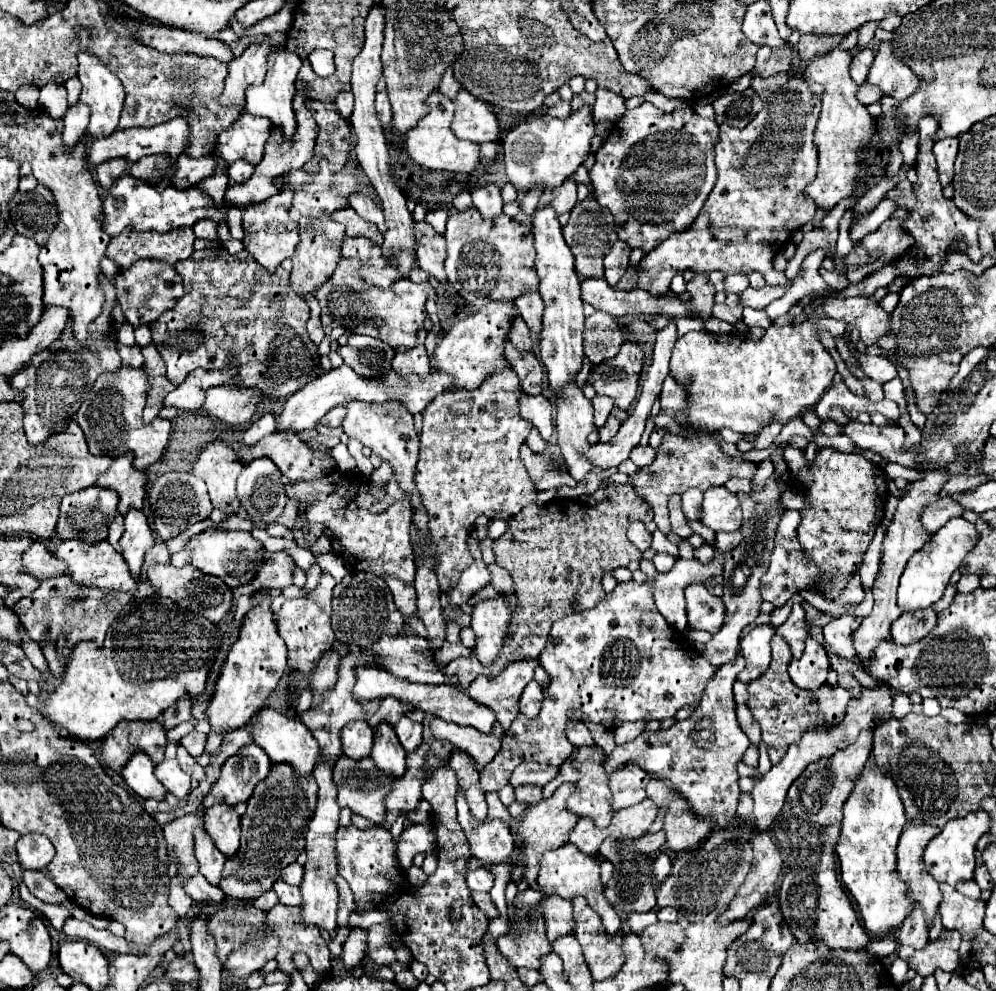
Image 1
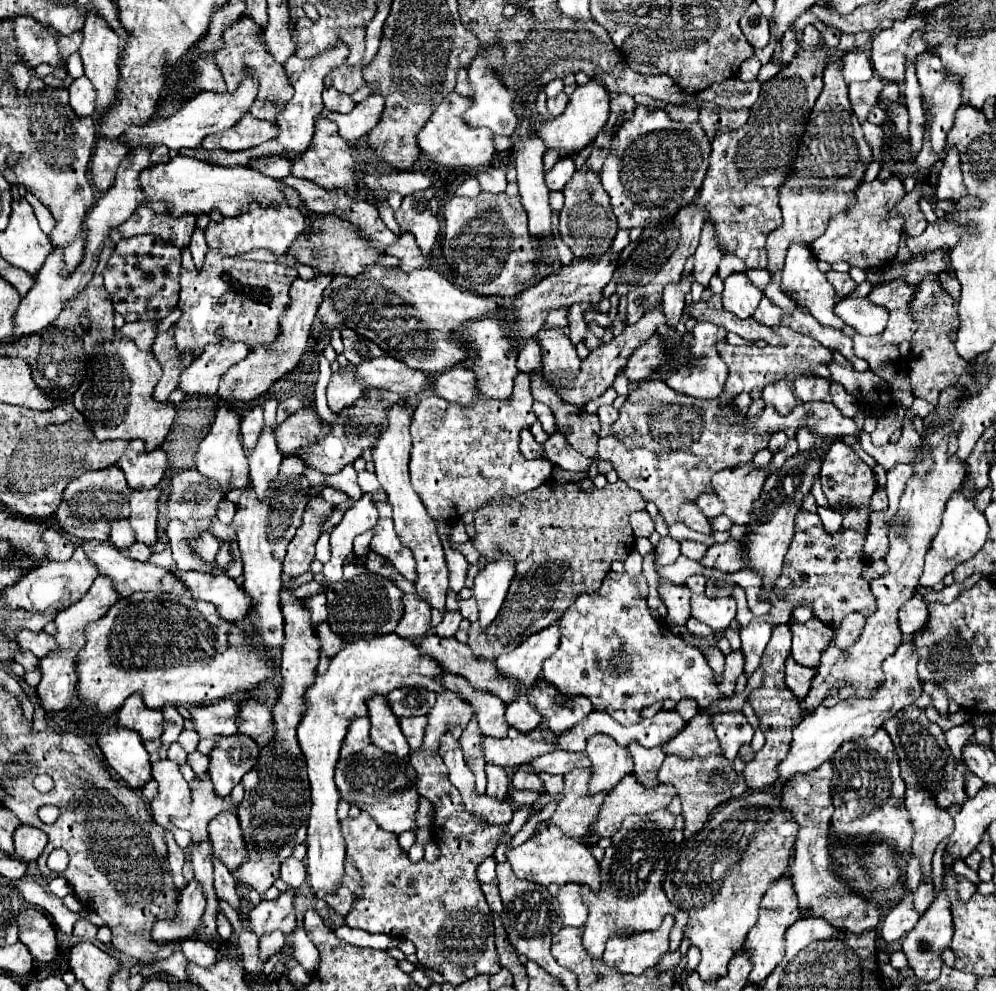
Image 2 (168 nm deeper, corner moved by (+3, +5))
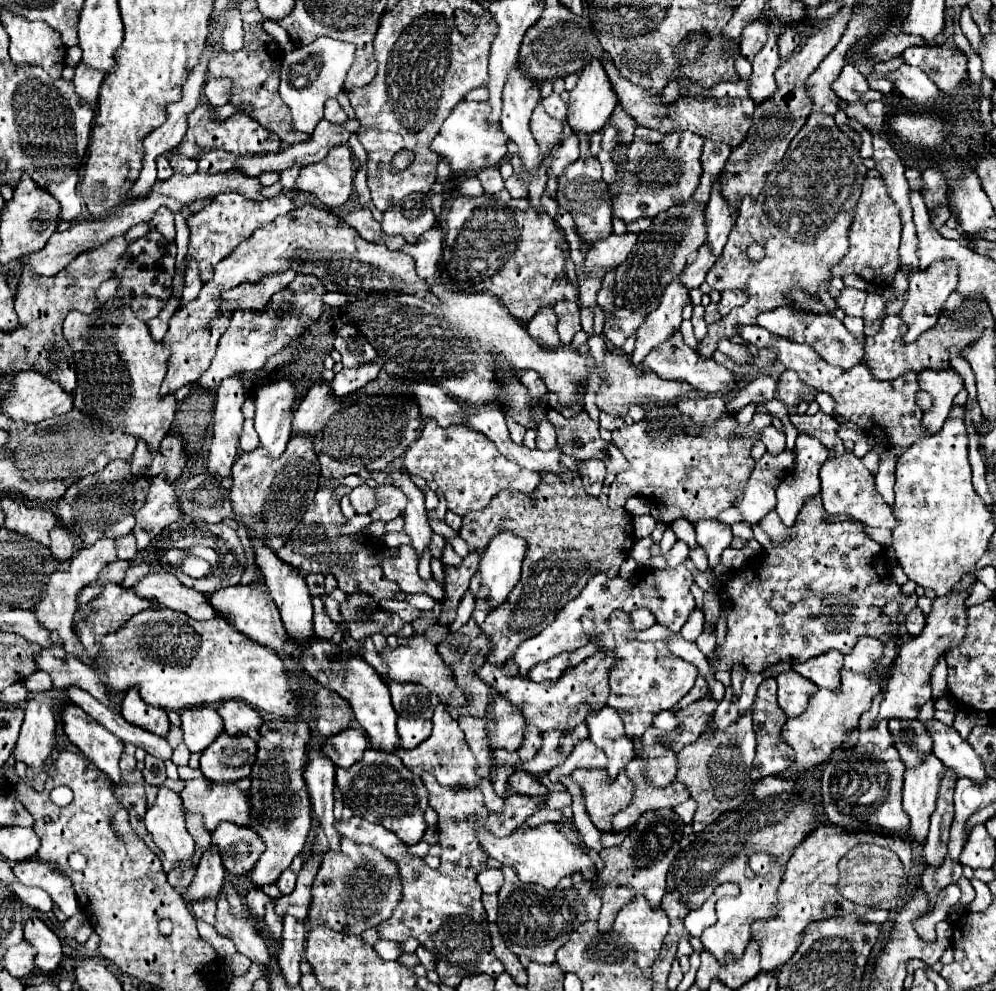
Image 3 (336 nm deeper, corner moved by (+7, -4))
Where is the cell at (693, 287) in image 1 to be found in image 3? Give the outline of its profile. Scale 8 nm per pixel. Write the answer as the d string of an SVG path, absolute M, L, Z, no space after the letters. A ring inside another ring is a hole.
M719 177L713 183L713 195L707 203L707 211L705 211L705 227L707 227L707 241L711 247L711 253L715 257L721 257L721 251L727 243L727 235L731 231L731 227L735 225L733 219L733 211L729 211L729 203L725 203L725 199L721 199L721 185L719 185Z

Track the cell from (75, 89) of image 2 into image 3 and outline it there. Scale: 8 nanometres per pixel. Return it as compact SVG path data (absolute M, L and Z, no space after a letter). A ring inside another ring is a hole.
M79 63L75 67L75 91L81 99L85 99L89 105L97 105L97 95L99 95L99 87L105 75L101 75L101 71L93 71L93 67L85 67L85 63Z

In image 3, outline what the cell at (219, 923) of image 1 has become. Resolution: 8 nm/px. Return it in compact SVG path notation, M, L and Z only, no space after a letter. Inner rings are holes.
M203 899L203 901L191 901L191 911L195 917L203 919L205 923L213 925L215 923L215 907L217 907L217 899Z

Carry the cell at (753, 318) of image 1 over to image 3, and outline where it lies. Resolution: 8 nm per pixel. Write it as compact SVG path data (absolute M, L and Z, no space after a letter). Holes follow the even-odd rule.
M779 307L777 311L761 313L757 317L757 323L771 331L773 335L779 335L783 339L793 339L795 343L803 343L813 347L827 363L837 365L841 369L851 369L861 363L861 355L865 355L865 335L853 335L845 329L843 321L835 319L833 315L801 315L797 311L791 311L789 307Z

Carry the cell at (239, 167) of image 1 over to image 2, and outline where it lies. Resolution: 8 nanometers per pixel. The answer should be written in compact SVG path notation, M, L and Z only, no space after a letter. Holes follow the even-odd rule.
M265 156L265 158L253 158L253 162L249 162L249 168L261 170L273 178L285 178L291 174L291 160L287 160L285 156Z

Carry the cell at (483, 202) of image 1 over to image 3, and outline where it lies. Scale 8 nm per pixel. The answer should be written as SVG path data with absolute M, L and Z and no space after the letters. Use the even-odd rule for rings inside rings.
M489 167L489 169L483 169L477 173L485 193L493 193L497 195L501 189L503 189L503 179L501 179L501 173L497 167Z

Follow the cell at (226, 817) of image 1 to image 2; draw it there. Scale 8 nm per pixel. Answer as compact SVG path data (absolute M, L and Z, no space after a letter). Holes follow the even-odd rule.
M225 810L225 812L217 814L209 822L209 840L213 844L215 856L229 870L239 868L245 862L247 850L245 850L243 834L241 834L239 820L237 820L237 814L235 812Z

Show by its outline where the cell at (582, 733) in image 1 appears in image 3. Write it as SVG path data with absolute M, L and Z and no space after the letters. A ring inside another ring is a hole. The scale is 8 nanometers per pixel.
M599 651L587 661L579 663L575 669L563 673L563 677L557 683L535 683L521 675L505 677L503 669L491 663L485 663L485 667L477 671L477 675L487 685L495 687L503 697L507 697L517 709L521 709L527 723L535 725L539 731L573 729L579 723L583 723L591 711L597 711L609 697L609 671L613 669L613 663L617 663L617 659L613 659L609 651Z

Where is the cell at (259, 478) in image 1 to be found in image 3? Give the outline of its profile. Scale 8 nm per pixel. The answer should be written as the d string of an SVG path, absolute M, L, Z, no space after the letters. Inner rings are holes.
M287 377L259 387L255 391L255 395L253 395L253 403L255 403L255 431L259 433L261 447L267 449L271 457L279 457L285 451L287 441L291 439L291 419L293 419L295 399L297 399L297 385L295 385L293 379L287 379Z

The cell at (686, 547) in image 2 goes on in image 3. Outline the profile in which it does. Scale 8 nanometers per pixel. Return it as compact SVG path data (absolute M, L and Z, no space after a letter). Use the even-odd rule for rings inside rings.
M677 541L677 543L665 553L665 561L667 561L669 567L677 567L677 565L683 563L687 557L689 557L689 547L687 547L687 543L683 543L683 541Z

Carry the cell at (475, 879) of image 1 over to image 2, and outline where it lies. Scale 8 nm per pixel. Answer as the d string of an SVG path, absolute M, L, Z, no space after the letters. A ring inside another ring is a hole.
M485 858L479 866L477 866L477 878L483 884L497 884L497 876L495 876L495 858Z

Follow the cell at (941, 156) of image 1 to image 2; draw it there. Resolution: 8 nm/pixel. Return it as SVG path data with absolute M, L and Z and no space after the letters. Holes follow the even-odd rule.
M955 148L947 150L947 156L943 160L939 180L937 180L937 198L947 198L947 200L961 200L965 198L965 186L963 186L963 176L959 170L959 154Z

